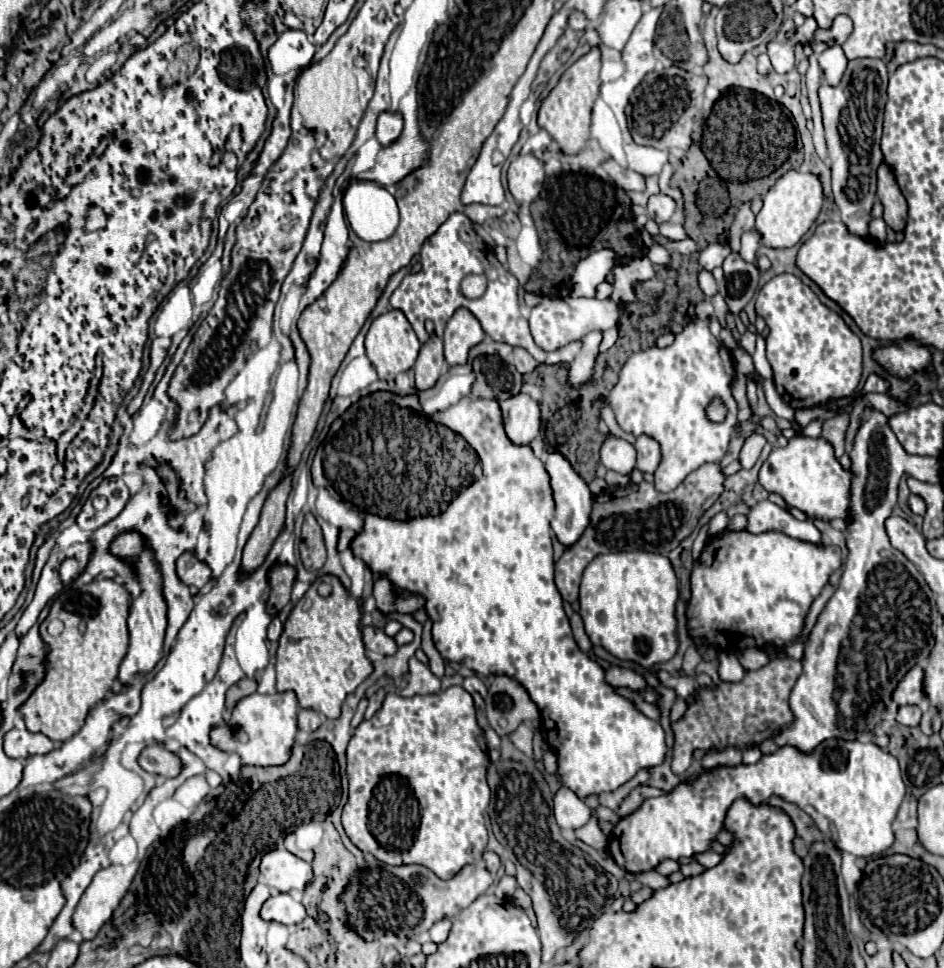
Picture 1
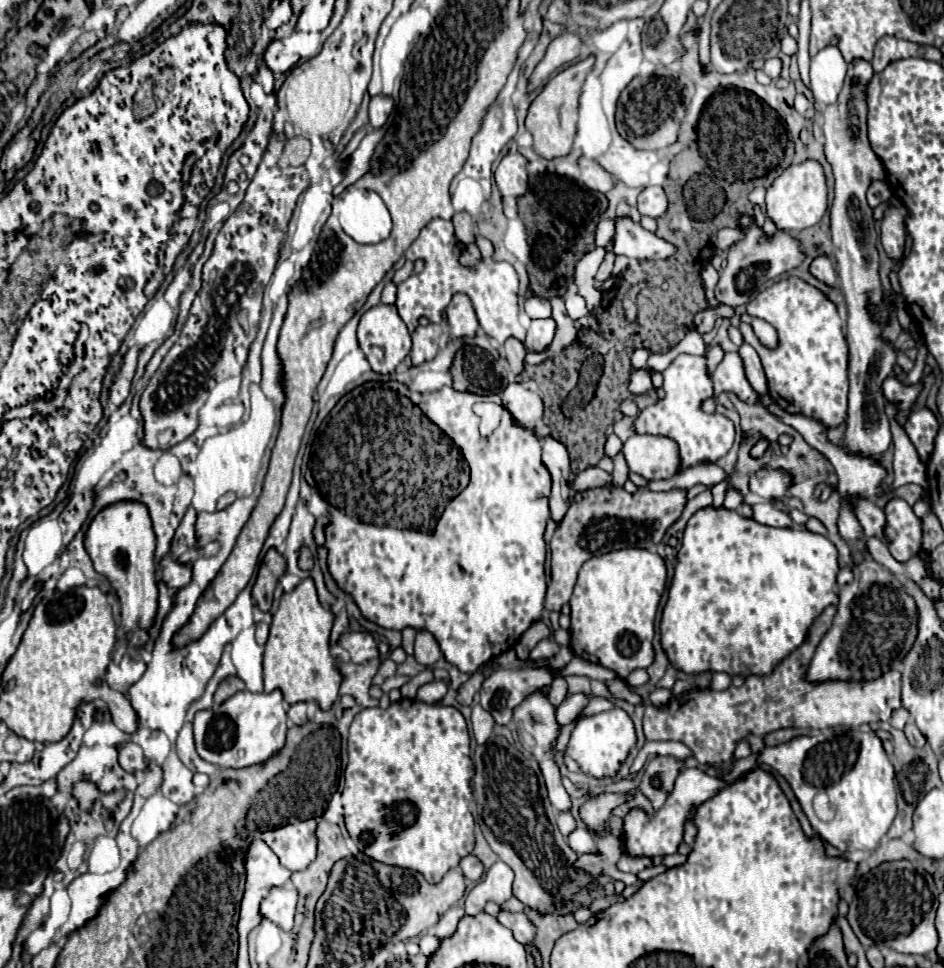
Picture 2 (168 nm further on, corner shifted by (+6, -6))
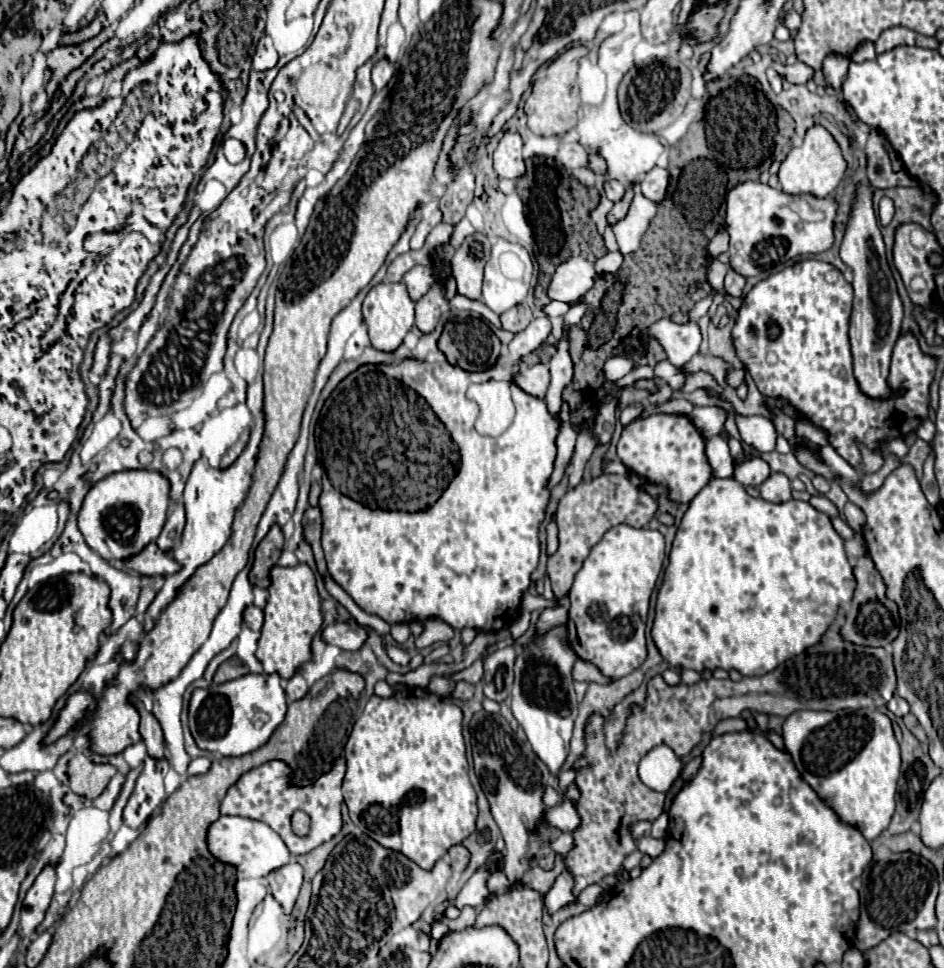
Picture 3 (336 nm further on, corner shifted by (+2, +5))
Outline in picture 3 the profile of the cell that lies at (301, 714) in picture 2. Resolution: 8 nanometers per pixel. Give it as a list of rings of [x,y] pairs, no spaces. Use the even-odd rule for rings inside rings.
[[[294,673],[288,681],[286,681],[286,697],[288,701],[296,701],[302,699],[308,693],[308,683],[300,673]]]

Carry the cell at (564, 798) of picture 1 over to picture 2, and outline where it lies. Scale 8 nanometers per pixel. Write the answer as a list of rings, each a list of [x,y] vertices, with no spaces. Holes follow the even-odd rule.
[[[536,692],[532,696],[528,696],[528,700],[524,700],[524,704],[520,704],[520,708],[516,708],[514,712],[514,722],[516,722],[516,730],[518,730],[518,738],[522,742],[522,746],[526,750],[530,750],[534,754],[534,758],[540,762],[540,768],[542,768],[542,774],[544,774],[544,780],[546,780],[546,788],[548,788],[548,798],[552,802],[554,808],[558,808],[560,812],[570,812],[572,808],[572,800],[568,796],[568,792],[564,790],[562,782],[560,782],[560,772],[554,764],[554,754],[550,752],[556,736],[558,736],[558,724],[556,724],[556,718],[554,718],[554,706],[548,702],[546,696],[542,696],[542,692]]]

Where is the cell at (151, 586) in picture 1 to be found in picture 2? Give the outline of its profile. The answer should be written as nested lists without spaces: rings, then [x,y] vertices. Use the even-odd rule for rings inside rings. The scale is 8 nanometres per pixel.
[[[140,502],[112,504],[100,512],[86,532],[86,550],[94,562],[94,570],[106,576],[122,602],[122,628],[128,636],[128,646],[136,648],[140,642],[150,640],[150,628],[158,610],[158,584],[156,584],[156,564],[154,548],[156,536],[152,532],[152,522],[148,508]]]

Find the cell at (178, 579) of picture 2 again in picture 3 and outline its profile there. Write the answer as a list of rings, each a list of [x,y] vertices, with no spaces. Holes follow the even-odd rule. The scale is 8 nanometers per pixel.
[[[148,543],[140,553],[124,559],[122,565],[142,575],[172,575],[180,569],[172,555],[160,551],[156,543]]]

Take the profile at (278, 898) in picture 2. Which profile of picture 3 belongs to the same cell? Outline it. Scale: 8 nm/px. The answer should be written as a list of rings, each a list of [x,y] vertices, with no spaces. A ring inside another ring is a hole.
[[[292,861],[292,863],[288,863],[280,869],[274,869],[268,875],[268,881],[270,881],[270,891],[272,891],[274,899],[282,905],[282,909],[286,913],[292,913],[298,891],[302,887],[302,867],[300,867],[300,863]]]

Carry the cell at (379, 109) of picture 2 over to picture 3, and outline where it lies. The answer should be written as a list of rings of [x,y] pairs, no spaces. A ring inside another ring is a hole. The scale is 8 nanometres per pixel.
[[[388,59],[376,61],[374,67],[372,67],[372,83],[374,83],[374,89],[380,91],[382,87],[386,87],[386,83],[392,79],[392,75],[394,75],[394,65]]]

